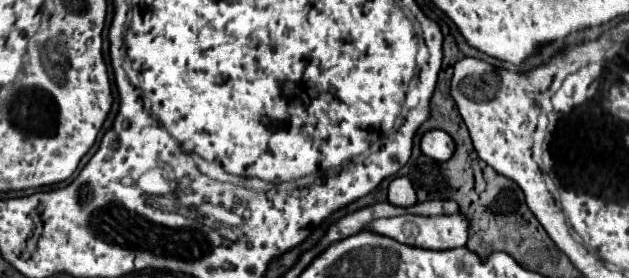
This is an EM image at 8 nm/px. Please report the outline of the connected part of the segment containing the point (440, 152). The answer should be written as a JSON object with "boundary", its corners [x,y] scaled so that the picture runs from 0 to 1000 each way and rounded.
{"boundary":[[[680,468],[668,496],[668,540],[696,583],[709,583],[722,554],[722,504],[706,468]]]}

